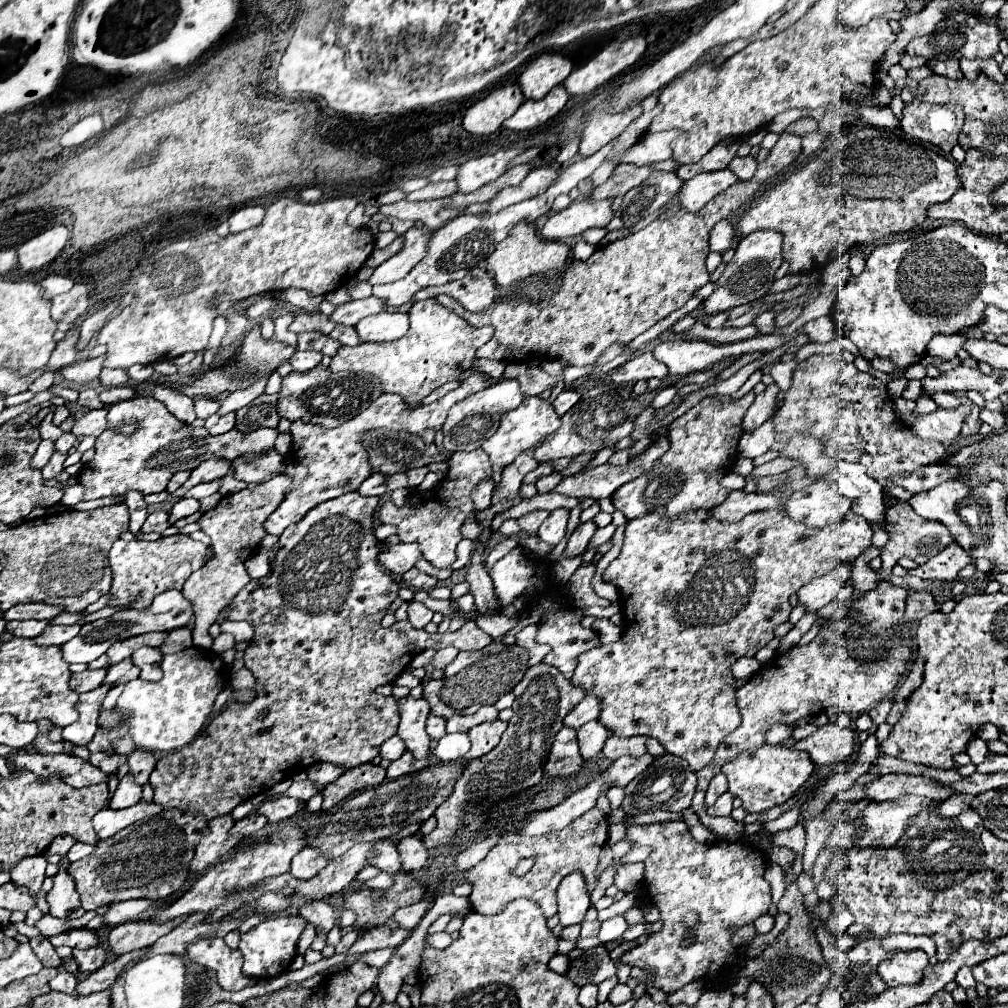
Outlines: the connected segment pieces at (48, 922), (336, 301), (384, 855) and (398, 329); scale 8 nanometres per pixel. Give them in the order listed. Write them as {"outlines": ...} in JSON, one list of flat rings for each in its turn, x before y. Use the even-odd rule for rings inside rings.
{"outlines":[[[44,915,38,923,36,923,36,927,38,927,38,931,44,935,44,937,50,937,50,935,58,935,62,929,64,929,64,923,66,923,68,919,56,919,56,917,52,917,52,915]],[[345,287,338,288,328,293,327,295,325,295,325,299,335,306,352,301,352,298,350,297]],[[390,841,378,843,376,849,374,849,374,853,372,853,372,857,368,859,368,865,376,865,378,869,388,871,388,873,400,871,400,859,398,859,396,845,390,843]],[[382,311,378,315,364,317,356,331,360,335,360,341,372,341,372,343,390,343,406,335,408,331,408,315,406,313,388,313]]]}

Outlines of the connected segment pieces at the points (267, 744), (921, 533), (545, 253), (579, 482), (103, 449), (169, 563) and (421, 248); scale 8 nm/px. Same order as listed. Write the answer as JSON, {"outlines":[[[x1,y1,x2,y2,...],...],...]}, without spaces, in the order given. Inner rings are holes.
{"outlines":[[[356,491,316,505,302,521,290,525,272,547,270,575,260,581,250,581,232,599,226,619,242,619,256,629,253,643,244,653,246,667,256,677,256,699,250,705,230,703,210,721,204,735,200,733,196,741,156,763,150,785,154,789,154,801,162,805,164,811,192,809,210,821,228,815,238,803,266,793,272,785,304,771,312,763,326,761,344,769,370,763,378,755,380,745,396,735,400,721,398,701,393,696,374,693,378,685,394,683,398,673,424,649,444,649,452,645,468,651,492,643,492,637,478,629,474,621,464,623,454,633,418,631,406,619,386,629,380,625,390,603,398,597,400,583,392,573,378,567,380,543,372,531,376,505,378,497,362,497]],[[884,491,885,500,892,503,887,509,886,520,888,521,888,533,890,533,890,543,884,547,880,553,882,557,882,569,878,571,878,577,884,579,884,575,890,575,892,567,898,563,900,557,910,557,916,563,924,563,936,553,940,553,940,547,946,547,952,543,952,535,946,525,940,525,938,521,928,521,922,519,914,513,914,509,908,505,908,502,902,499,894,499,888,491]],[[520,221,518,225,512,227,508,237,496,245,496,251,486,259,486,263,488,263,488,271,494,275,494,281,500,287,514,287,518,281,528,277,544,277,548,281,556,281,568,259,568,251,570,249,566,243,538,239,534,223]],[[654,439,654,443,650,445,654,449,646,449,640,457,632,459,628,465,614,467,614,465,606,463,606,465,594,467,590,471,580,473,580,475,572,475,572,477,562,479,554,491,564,493,568,497,576,497,576,499,580,499,580,497,592,497,592,499,612,497,612,493,620,485,652,471,654,461,668,451,668,445,670,445,668,439]],[[132,397,128,401,114,403,108,409,108,429,96,439,96,455,90,463,84,465,78,475,78,483,86,487,84,499,100,499,106,495,124,495,126,491,160,493,166,489,170,477,176,471,192,471,202,461,208,459,226,459,234,461,244,457,252,461,260,453,274,449,278,437,278,429,256,429,250,435,236,433,236,429,222,435,212,436,206,429,194,429,182,421,178,421,164,403,154,397],[116,423,136,423,136,431,132,435,122,435,116,431]],[[188,535,160,537,158,541,124,541,118,539,110,549,112,561,112,587,108,607,144,609,162,591,182,589,184,581,204,565,206,545,190,539]],[[412,227,410,231,406,231,404,247,394,257,378,265,368,281,372,285,378,285,378,283,392,283,396,279,402,279,426,255,430,235,432,235,430,231,424,231,420,227]]]}

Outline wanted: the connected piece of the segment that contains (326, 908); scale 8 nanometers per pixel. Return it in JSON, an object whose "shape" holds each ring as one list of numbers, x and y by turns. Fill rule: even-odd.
{"shape":[[312,901,310,905,300,907,298,913,306,921,310,921,320,935,326,935,330,931,330,927,336,923,334,909,326,901]]}

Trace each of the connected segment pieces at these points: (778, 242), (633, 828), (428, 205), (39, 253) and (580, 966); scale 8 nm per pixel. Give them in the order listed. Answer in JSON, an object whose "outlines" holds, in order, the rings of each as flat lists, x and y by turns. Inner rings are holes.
{"outlines":[[[762,229,750,233,748,237,742,237,738,241,736,247,736,255,734,259,728,263,726,271,722,273,722,277,718,279,718,289,704,301,704,309,706,313,714,315,720,311,728,311,732,307,756,301,760,297,764,297,770,289,770,285,774,283,774,275,778,271,778,267,782,265,782,235,774,229]],[[664,821,654,825,630,823,626,825,626,841,630,841,632,847,652,847,652,853,644,861,646,873,644,873,642,889,648,895,648,899,658,907,662,929,652,933,644,945,638,945,628,953,624,953,622,963,640,969,652,967,656,971,656,987,666,993,674,993,698,979,714,981,720,973,726,971,724,969,726,959,736,951,736,945,732,943,734,933,740,927,754,923,760,915,766,915,772,903,770,885,764,879,766,859,762,851,748,847,744,841,718,841,714,845,702,845,690,835,688,825,684,821],[688,911,694,911,698,915,698,923,692,927,684,923],[688,935,694,937,694,943,684,945]],[[436,199,436,201,398,201,392,205,382,205,380,213,394,219,410,219,416,223,422,223,430,229,438,229,446,221,454,219,456,215,462,215,464,209,456,209,452,205,452,199]],[[56,225,48,231,42,231,40,235,28,239,18,249,18,261,24,271,34,271,50,263,68,243,70,231,64,225]],[[598,945,592,949,586,949,580,957,572,959,566,971,566,977,572,979,574,985,584,987,588,983,602,983,604,979,610,979,618,973,618,967,612,963,606,945]]]}

